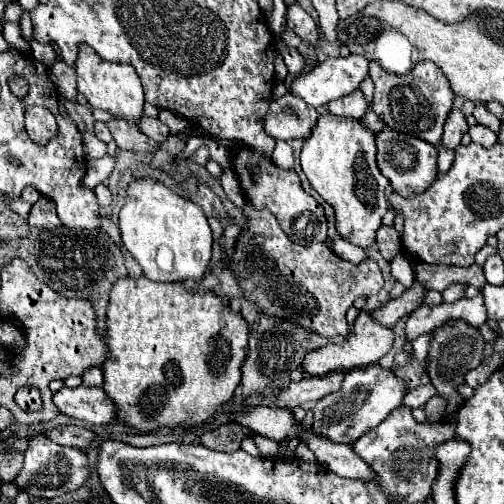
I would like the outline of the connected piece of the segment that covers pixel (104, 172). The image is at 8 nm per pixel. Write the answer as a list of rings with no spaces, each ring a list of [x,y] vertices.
[[[116,154],[114,156],[104,156],[100,160],[90,162],[88,170],[86,170],[86,176],[84,176],[84,184],[88,188],[96,188],[100,182],[104,182],[112,174],[114,164],[116,164]]]

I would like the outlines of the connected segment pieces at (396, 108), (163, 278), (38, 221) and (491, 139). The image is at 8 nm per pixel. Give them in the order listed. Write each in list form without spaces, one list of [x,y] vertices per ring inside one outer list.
[[[370,62],[370,78],[374,80],[374,102],[372,110],[384,120],[388,128],[422,138],[434,146],[440,144],[444,122],[452,110],[452,90],[448,80],[442,76],[440,68],[432,62],[418,62],[410,74],[388,74],[380,64]]]
[[[142,178],[134,180],[128,186],[126,204],[120,210],[120,232],[124,248],[138,260],[138,264],[144,270],[144,276],[152,282],[200,282],[204,274],[210,270],[210,258],[212,258],[212,230],[206,222],[206,216],[198,204],[192,204],[190,200],[174,194],[164,184]]]
[[[42,196],[34,206],[32,212],[28,216],[28,224],[34,228],[60,228],[62,222],[56,216],[56,208],[54,202],[48,200],[46,196]]]
[[[482,124],[470,126],[468,134],[470,134],[472,142],[476,142],[476,144],[486,144],[486,146],[492,146],[492,144],[498,140],[498,136],[496,136],[490,128],[486,128],[486,126],[482,126]]]

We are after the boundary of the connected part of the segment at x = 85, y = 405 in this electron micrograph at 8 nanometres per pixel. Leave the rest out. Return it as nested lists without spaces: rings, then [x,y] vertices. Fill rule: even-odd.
[[[62,386],[52,402],[58,406],[58,410],[72,420],[88,422],[88,424],[108,424],[118,420],[116,418],[116,408],[112,400],[104,394],[102,388],[88,388],[88,386],[76,386],[76,388],[66,388]]]

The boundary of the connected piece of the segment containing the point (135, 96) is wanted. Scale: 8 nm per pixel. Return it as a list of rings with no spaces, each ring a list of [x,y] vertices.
[[[82,44],[80,54],[76,60],[76,74],[78,74],[78,92],[86,96],[92,108],[102,108],[110,112],[114,118],[122,118],[130,124],[136,124],[144,112],[144,90],[142,82],[136,76],[136,70],[128,64],[116,64],[102,60],[90,46]]]

